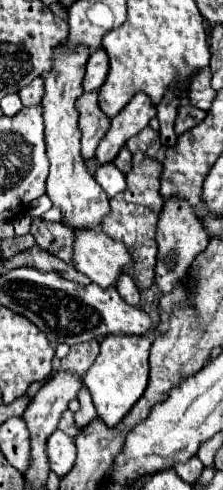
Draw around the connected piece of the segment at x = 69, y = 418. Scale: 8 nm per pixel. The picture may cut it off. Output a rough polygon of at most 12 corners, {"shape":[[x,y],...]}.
{"shape":[[67,409],[59,421],[59,429],[75,437],[77,425],[73,413]]}

